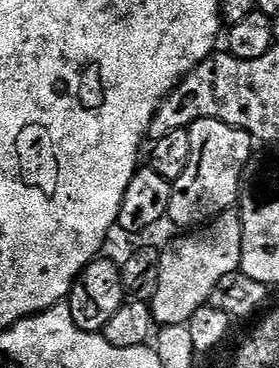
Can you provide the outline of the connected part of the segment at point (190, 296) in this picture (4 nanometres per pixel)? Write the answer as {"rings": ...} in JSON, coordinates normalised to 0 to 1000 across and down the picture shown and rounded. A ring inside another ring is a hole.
{"rings":[[[846,565],[821,568],[767,590],[742,611],[717,614],[703,628],[667,630],[649,647],[577,688],[577,723],[570,758],[541,799],[548,832],[548,867],[566,886],[667,883],[674,886],[685,856],[713,845],[731,829],[749,826],[749,807],[771,791],[785,758],[853,739],[864,728],[864,663],[871,660],[871,606],[860,576]]]}

